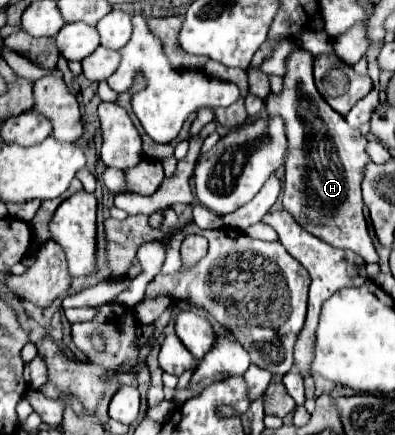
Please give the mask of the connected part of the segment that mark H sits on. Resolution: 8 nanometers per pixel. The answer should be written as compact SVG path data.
M295 48L293 56L289 56L285 64L283 90L281 94L269 94L265 102L265 110L269 116L281 116L285 124L287 136L287 152L285 152L285 182L283 182L283 208L313 236L325 240L335 248L349 248L357 252L365 262L379 262L375 246L367 232L367 220L363 214L363 196L361 182L365 164L371 160L367 154L367 138L351 128L341 114L337 114L317 92L313 82L313 56L309 50Z

